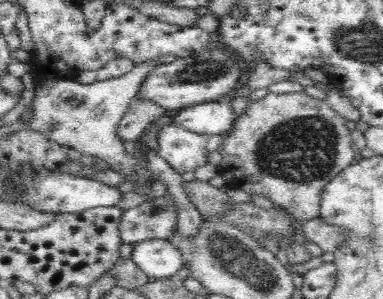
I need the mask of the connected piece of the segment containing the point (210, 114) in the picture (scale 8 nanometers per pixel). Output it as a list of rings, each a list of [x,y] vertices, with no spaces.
[[[220,100],[184,106],[171,117],[192,132],[224,137],[232,131],[238,115],[234,113],[229,100]]]

